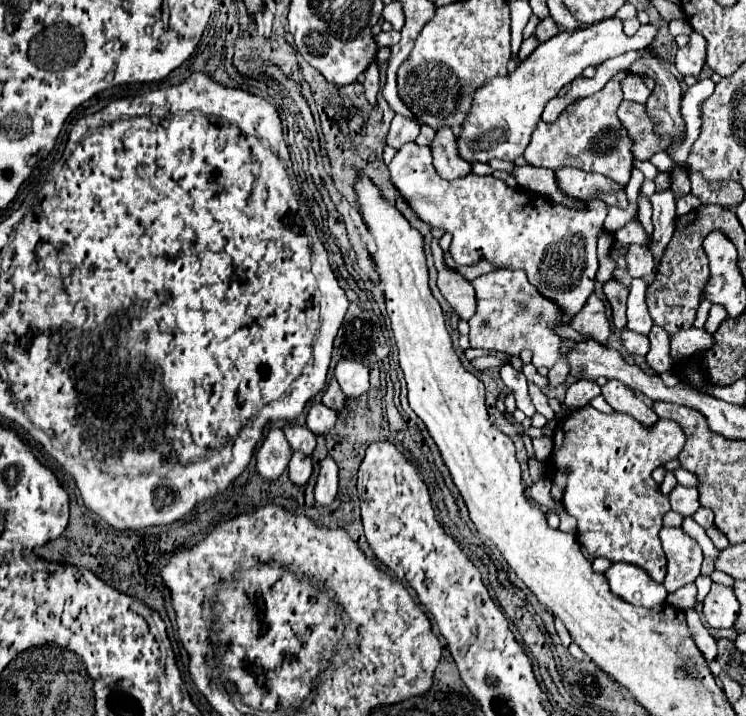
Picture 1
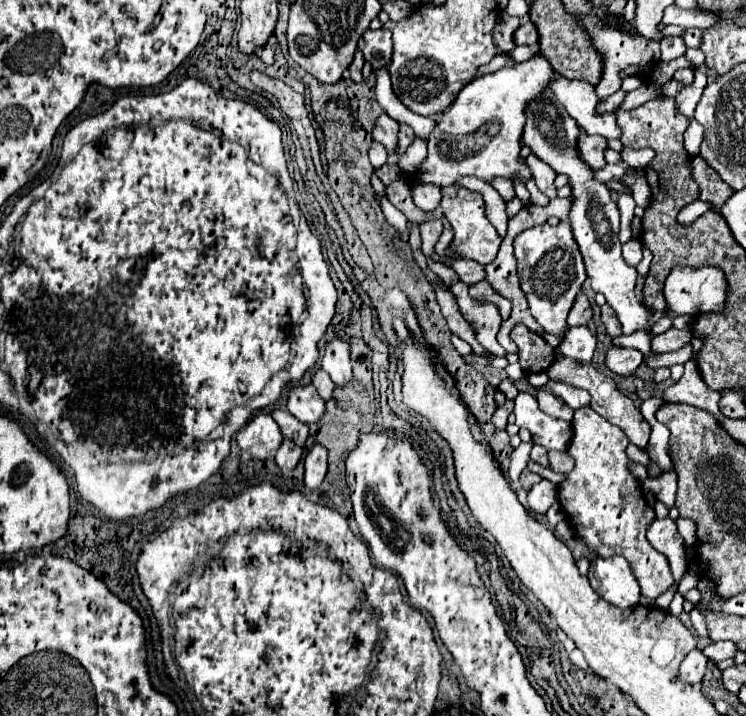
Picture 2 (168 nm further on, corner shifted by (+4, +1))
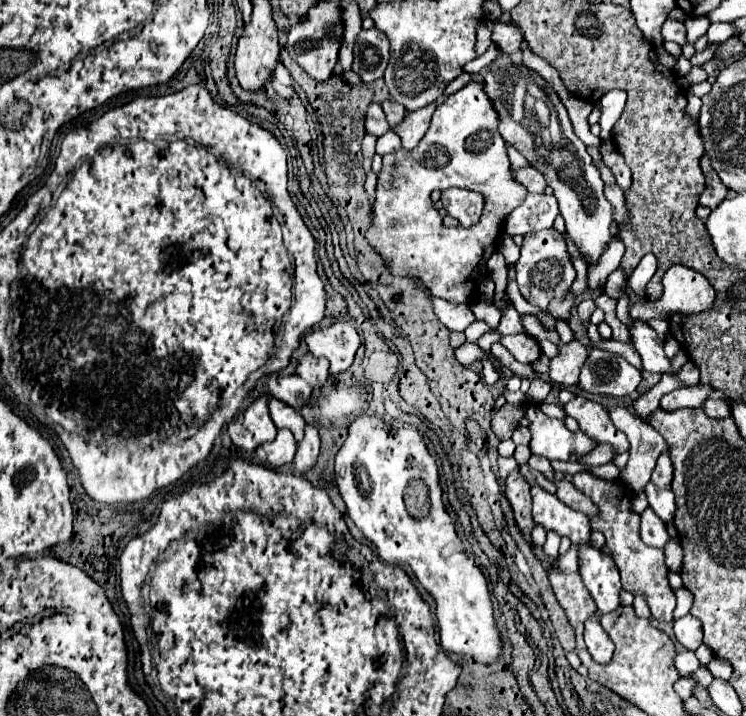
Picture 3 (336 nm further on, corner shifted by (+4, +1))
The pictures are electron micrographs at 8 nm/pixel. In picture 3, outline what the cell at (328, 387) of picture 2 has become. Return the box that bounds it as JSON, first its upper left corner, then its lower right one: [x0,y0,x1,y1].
[297,354,329,388]

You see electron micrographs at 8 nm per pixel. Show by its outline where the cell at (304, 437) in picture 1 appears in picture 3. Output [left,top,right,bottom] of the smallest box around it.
[269,398,305,440]

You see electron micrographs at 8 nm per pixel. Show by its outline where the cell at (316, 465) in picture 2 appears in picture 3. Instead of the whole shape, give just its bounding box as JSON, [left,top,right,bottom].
[293,426,319,474]

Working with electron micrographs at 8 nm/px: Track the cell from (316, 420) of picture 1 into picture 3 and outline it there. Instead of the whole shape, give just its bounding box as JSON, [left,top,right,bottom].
[267,374,311,410]

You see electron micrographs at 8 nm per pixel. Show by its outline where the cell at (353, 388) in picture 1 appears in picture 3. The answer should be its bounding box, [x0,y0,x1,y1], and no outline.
[305,322,359,374]

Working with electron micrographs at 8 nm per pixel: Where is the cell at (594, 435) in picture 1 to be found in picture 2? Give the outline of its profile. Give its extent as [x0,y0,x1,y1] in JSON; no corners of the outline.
[559,406,673,600]

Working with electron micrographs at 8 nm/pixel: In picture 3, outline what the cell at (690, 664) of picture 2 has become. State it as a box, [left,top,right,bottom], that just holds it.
[675,678,695,700]

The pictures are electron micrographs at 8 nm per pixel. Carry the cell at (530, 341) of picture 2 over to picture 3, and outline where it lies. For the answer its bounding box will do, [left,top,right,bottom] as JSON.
[501,334,541,364]

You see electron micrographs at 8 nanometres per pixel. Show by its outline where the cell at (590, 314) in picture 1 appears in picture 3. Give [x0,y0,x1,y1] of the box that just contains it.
[577,298,595,322]

